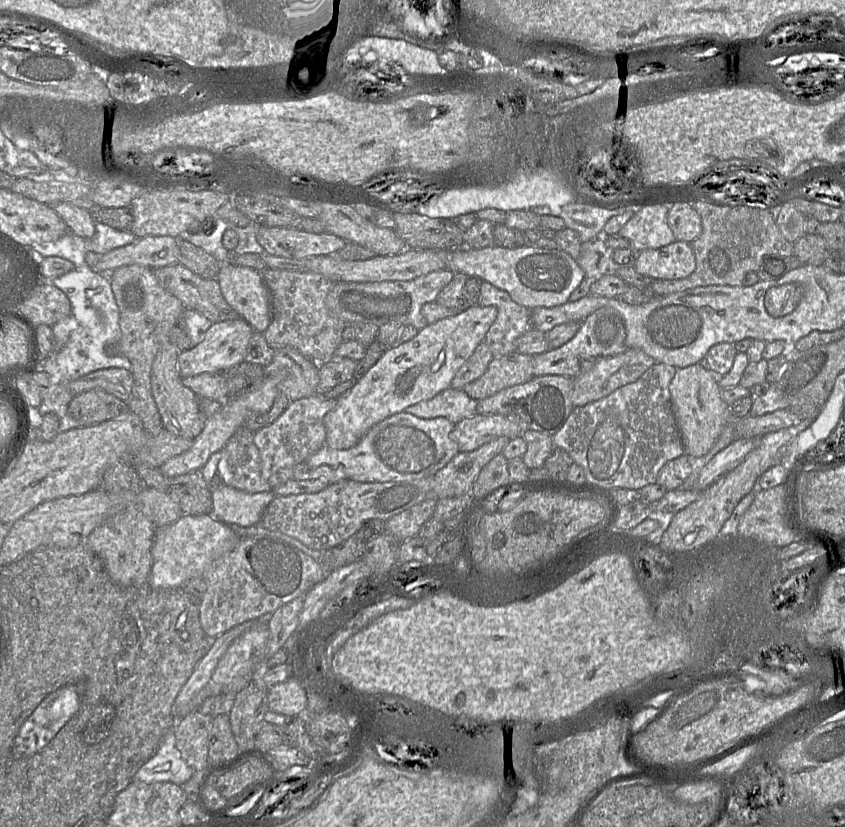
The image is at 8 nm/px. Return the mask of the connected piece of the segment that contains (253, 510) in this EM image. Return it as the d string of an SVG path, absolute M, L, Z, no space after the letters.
M222 485L211 492L211 514L226 525L249 527L261 517L275 497L274 492L247 493Z

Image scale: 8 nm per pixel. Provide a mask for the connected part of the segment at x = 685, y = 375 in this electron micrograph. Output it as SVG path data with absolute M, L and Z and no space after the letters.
M699 363L676 370L669 392L673 415L685 448L684 455L701 457L707 454L730 420L729 406L722 400L721 390L715 372L706 370Z

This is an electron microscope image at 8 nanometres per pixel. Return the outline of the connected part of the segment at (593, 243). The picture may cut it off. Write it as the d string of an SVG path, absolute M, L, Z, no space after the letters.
M601 230L594 238L581 245L579 256L575 260L584 271L580 285L569 296L569 302L579 300L590 294L591 285L601 277L616 274L621 267L613 259L613 251L606 244L608 234Z

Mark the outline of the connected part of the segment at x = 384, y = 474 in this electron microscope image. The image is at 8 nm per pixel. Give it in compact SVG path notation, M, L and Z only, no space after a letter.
M399 412L373 425L355 446L338 450L325 444L303 463L310 466L343 466L347 479L364 483L430 477L460 452L451 438L454 427L455 424L446 418L423 419Z

